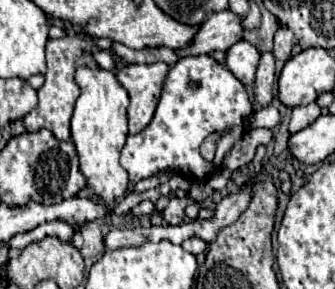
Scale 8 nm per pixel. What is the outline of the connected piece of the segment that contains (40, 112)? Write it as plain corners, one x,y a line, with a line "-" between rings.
64,36
58,40
48,40
46,44
46,64
48,64
48,72
46,72
46,80
42,84
42,88
38,90
38,106
34,110
30,110
22,122
26,126
28,132
38,132
42,128
50,130
54,134
56,140
70,140
70,118
74,112
74,102
80,96
80,88
74,82
74,72
80,66
88,66
88,68
98,68
92,50
86,42
86,38
82,36

